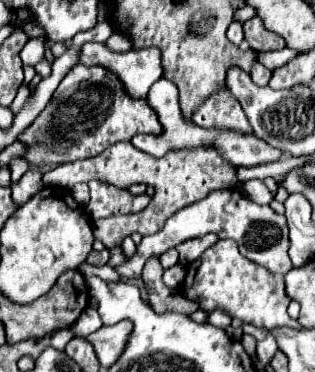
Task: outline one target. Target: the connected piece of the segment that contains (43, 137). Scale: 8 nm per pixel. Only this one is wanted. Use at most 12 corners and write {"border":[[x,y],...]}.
{"border":[[78,63],[20,135],[30,165],[160,133],[146,99]]}

